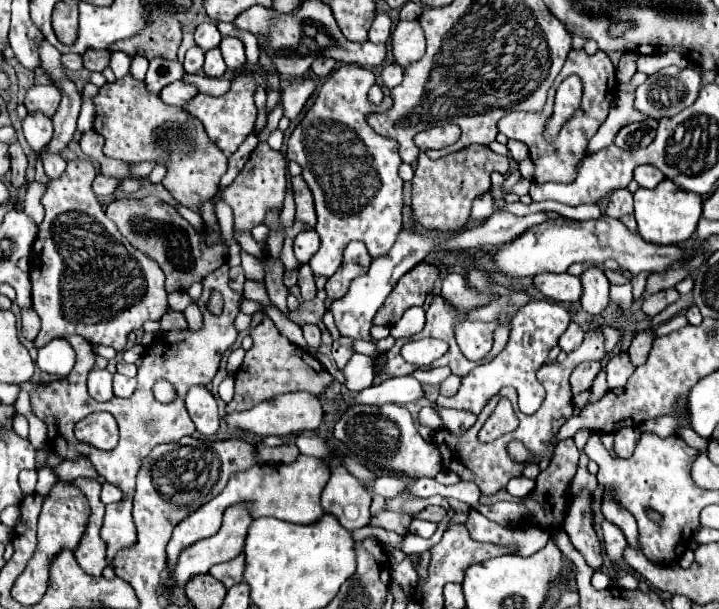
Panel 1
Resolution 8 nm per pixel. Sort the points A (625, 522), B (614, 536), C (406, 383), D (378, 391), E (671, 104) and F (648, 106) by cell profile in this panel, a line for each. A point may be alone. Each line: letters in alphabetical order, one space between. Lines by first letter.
A
B
C D
E F

